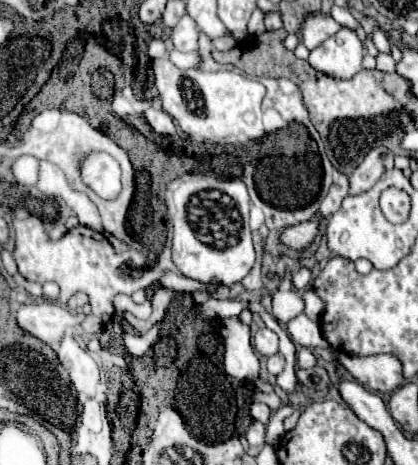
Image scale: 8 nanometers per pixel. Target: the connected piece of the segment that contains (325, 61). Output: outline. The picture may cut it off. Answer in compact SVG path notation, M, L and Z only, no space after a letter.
M341 28L321 46L313 48L307 60L319 72L325 72L335 78L351 78L355 72L361 70L363 54L365 50L355 30Z

